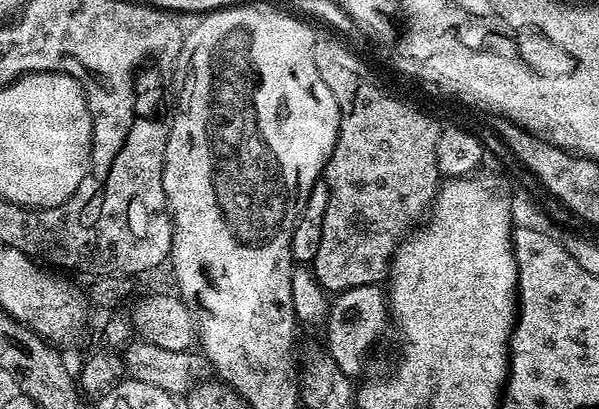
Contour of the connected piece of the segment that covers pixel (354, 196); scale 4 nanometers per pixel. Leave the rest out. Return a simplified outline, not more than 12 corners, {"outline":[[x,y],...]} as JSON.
{"outline":[[368,90],[326,167],[325,291],[375,286],[442,185],[442,126]]}

